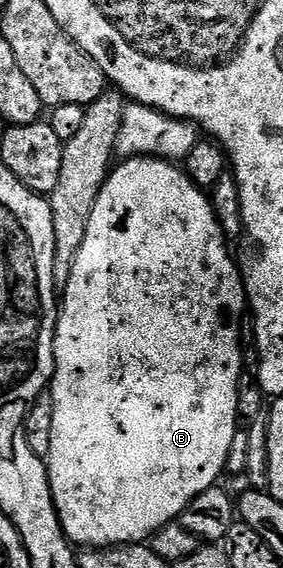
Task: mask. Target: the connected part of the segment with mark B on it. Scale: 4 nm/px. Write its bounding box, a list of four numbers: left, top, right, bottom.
[48,156,248,548]

